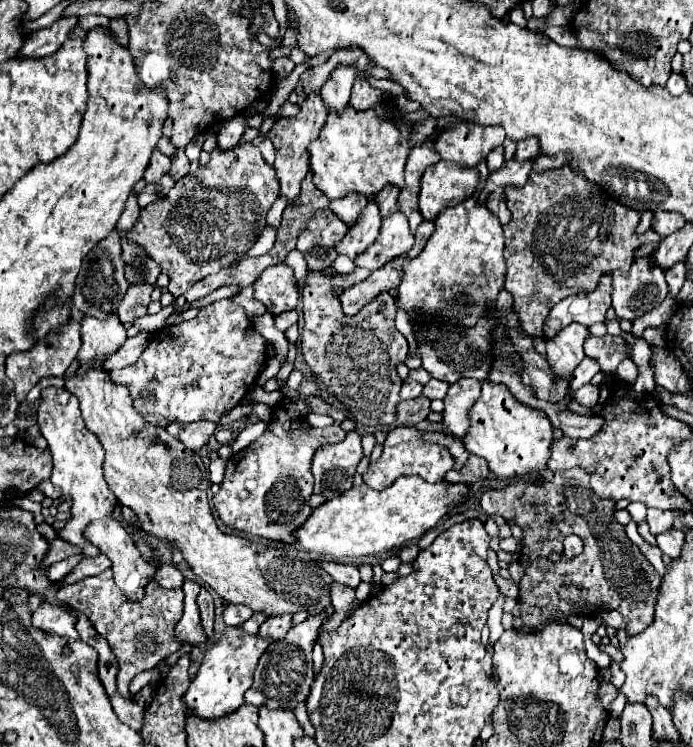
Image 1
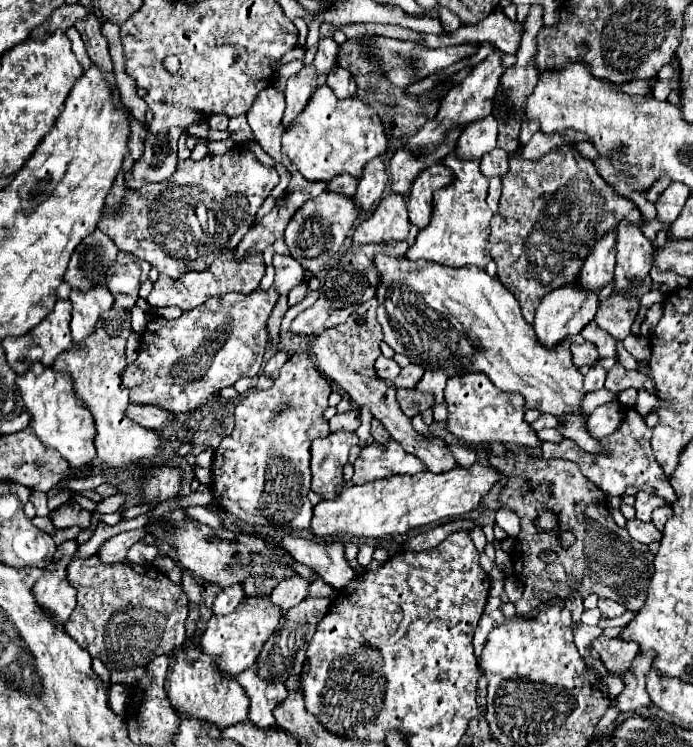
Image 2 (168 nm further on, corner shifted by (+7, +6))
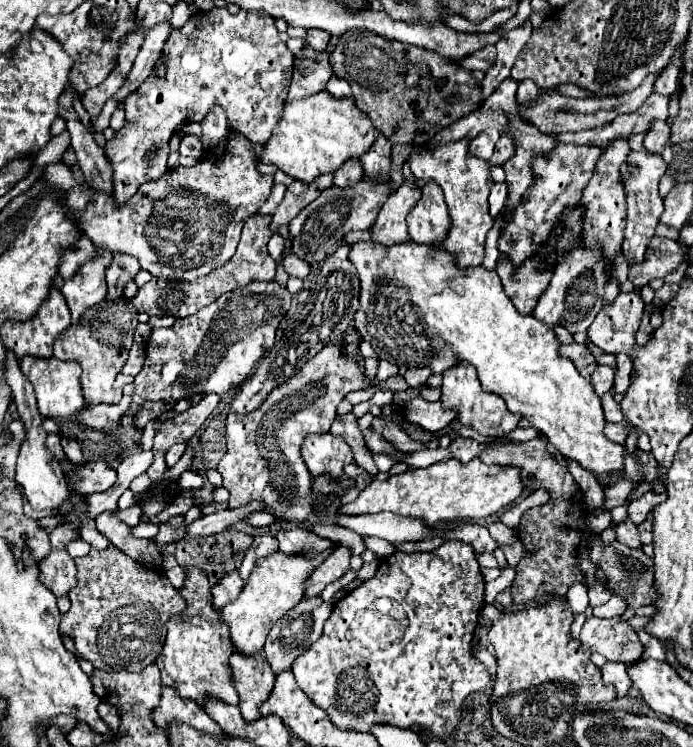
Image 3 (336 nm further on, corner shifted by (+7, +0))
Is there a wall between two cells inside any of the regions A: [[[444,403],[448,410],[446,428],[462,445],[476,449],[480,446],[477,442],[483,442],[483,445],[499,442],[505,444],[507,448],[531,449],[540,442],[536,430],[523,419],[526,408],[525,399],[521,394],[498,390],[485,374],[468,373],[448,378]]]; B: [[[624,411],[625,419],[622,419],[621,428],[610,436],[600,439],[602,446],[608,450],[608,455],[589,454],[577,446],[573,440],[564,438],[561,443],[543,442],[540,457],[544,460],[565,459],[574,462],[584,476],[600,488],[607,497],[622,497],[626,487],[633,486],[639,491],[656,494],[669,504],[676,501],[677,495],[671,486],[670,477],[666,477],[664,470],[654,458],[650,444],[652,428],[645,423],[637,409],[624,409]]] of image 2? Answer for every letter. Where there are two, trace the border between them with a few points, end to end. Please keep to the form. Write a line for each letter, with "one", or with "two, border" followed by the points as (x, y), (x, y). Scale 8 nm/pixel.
A: one
B: one

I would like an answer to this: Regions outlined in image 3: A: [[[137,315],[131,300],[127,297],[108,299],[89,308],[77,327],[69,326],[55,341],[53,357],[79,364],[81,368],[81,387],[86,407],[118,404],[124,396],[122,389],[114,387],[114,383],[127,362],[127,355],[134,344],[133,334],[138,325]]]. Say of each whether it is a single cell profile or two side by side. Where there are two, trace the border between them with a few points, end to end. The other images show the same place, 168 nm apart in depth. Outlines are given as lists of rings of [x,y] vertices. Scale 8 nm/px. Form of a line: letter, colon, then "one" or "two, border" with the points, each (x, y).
A: one

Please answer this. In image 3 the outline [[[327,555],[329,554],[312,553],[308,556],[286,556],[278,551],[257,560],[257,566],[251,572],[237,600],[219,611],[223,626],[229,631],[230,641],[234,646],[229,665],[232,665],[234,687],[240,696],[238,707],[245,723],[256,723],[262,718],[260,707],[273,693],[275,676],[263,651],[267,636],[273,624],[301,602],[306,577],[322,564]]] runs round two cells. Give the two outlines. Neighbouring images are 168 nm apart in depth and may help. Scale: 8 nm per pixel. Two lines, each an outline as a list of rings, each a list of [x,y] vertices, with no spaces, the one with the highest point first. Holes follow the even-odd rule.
[[[278,551],[267,558],[257,560],[257,566],[251,572],[237,600],[219,611],[223,626],[229,631],[230,641],[238,655],[252,658],[253,655],[263,651],[273,624],[301,602],[306,577],[322,564],[327,555],[329,554],[312,553],[308,556],[286,556]]]
[[[234,651],[229,657],[232,665],[234,687],[240,696],[239,708],[245,723],[256,723],[262,718],[260,707],[273,693],[275,676],[267,663],[264,651],[252,658]]]

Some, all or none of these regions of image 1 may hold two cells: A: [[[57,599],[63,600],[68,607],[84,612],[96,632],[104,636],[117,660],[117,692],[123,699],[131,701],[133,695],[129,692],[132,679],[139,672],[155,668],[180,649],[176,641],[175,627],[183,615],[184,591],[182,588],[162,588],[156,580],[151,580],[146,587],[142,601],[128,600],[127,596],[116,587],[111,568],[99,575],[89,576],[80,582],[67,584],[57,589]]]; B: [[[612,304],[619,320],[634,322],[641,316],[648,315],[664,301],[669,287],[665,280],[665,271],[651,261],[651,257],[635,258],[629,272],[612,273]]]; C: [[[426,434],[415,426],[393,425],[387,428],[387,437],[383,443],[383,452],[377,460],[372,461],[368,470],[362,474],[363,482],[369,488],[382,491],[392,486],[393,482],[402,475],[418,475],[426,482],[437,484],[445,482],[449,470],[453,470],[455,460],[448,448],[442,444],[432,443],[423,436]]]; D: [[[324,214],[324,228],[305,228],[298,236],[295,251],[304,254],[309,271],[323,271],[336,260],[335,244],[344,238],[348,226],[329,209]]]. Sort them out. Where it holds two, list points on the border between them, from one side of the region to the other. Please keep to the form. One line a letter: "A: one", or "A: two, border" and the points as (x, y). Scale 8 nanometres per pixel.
A: one
B: one
C: one
D: one

